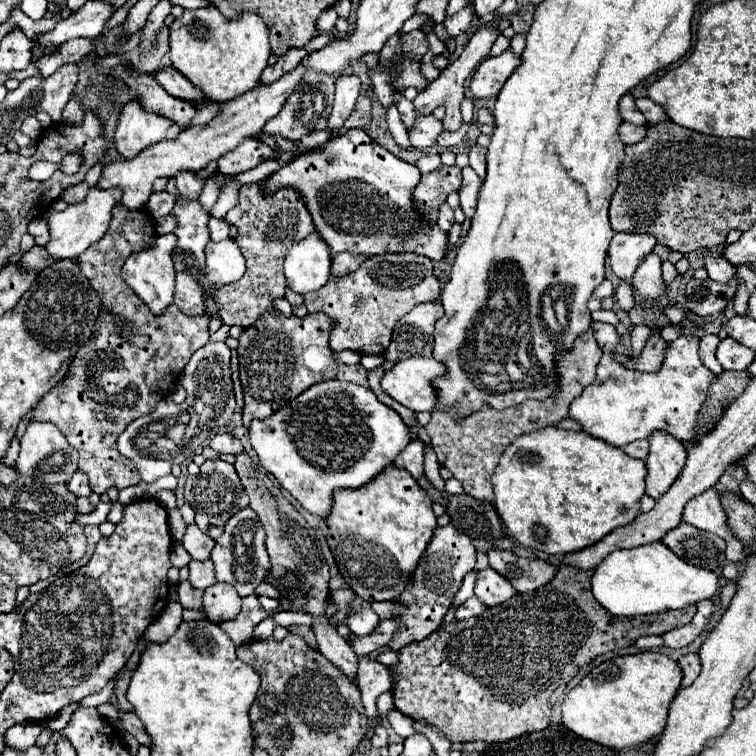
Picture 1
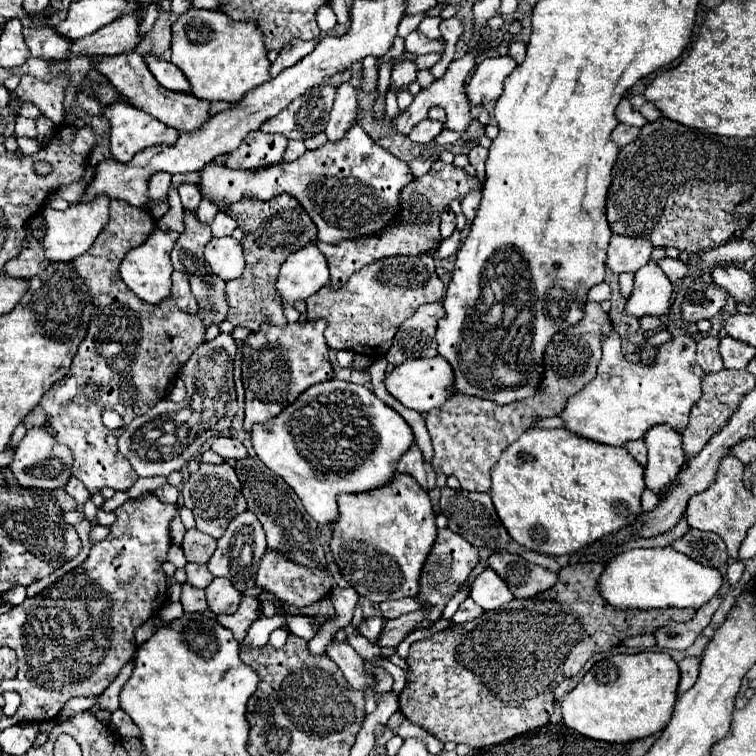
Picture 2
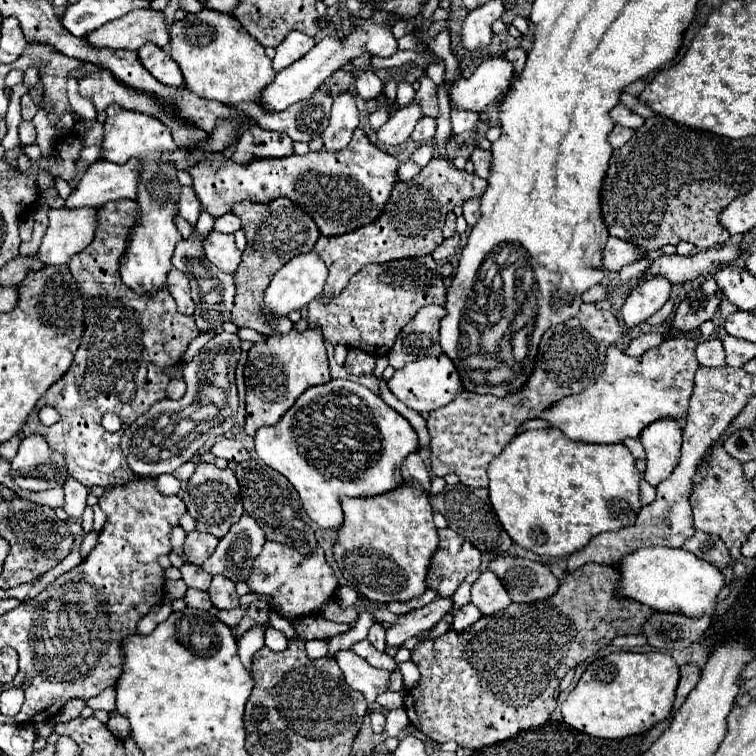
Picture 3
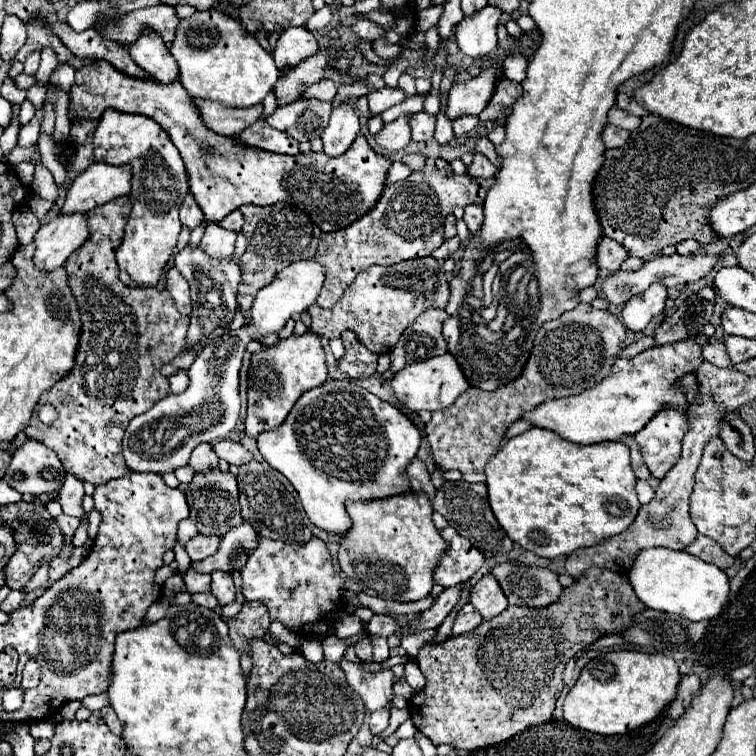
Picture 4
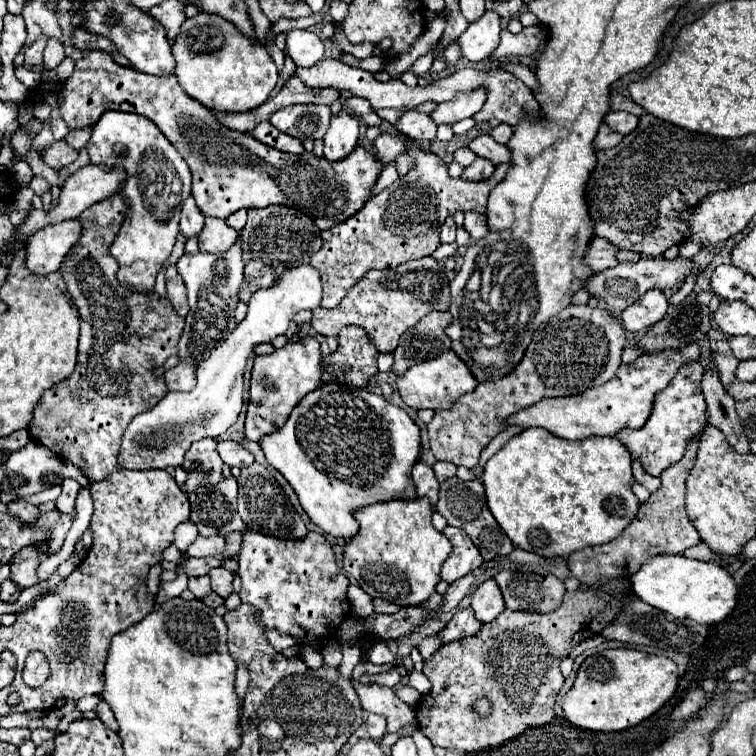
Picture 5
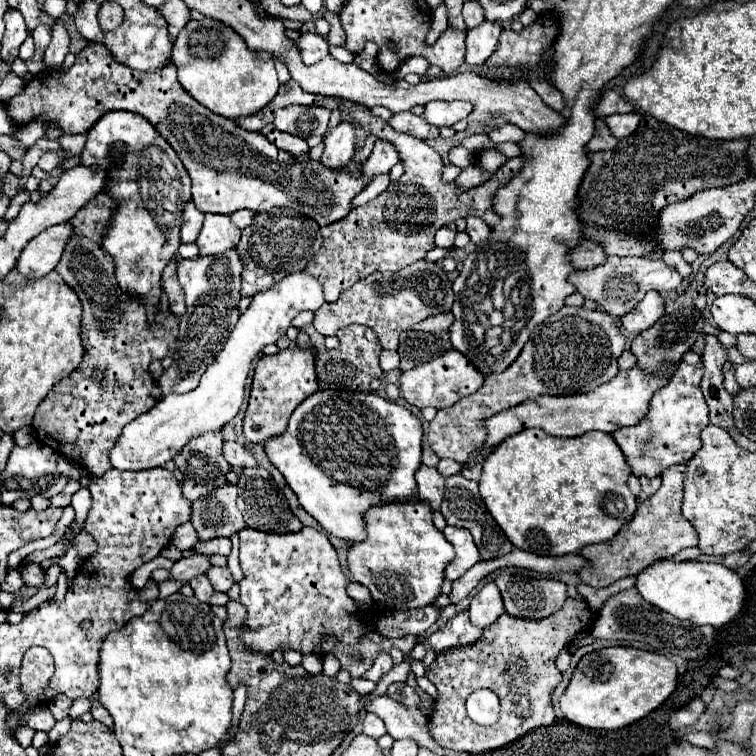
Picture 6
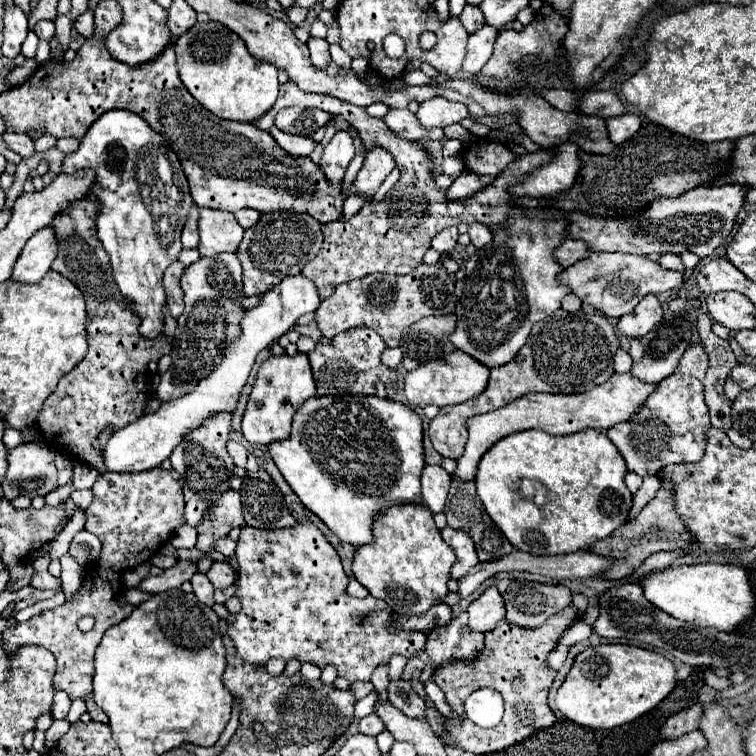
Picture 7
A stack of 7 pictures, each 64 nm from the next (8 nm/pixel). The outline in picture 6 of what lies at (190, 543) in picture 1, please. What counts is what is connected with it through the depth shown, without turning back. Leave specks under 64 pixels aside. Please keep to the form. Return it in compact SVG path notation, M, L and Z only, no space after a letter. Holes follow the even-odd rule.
M212 538L208 542L196 542L192 546L192 552L196 554L204 554L204 556L210 556L210 554L222 554L222 556L228 556L232 550L232 542L230 538Z

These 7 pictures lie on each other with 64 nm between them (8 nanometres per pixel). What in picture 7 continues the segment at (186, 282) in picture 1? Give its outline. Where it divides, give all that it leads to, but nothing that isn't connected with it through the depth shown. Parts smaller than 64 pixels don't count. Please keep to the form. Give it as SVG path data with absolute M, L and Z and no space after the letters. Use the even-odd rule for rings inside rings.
M174 262L166 268L164 272L164 290L166 290L166 302L168 308L172 312L174 318L178 318L184 310L184 302L182 302L182 288L180 288L180 276L182 276L184 264L182 262Z

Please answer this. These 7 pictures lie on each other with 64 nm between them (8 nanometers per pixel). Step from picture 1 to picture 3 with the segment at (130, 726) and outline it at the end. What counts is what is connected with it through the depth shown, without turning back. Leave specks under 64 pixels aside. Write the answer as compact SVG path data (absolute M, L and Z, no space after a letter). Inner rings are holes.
M110 712L110 720L108 720L110 730L118 736L118 738L128 738L130 736L130 722L128 718L124 718L118 712Z

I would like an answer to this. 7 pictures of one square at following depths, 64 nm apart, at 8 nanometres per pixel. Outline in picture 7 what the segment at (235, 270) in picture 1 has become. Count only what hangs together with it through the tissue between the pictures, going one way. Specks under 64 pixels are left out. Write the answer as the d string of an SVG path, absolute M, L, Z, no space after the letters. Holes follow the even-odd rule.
M210 208L200 210L198 226L200 226L200 244L198 244L200 256L236 252L244 234L244 228L236 224L234 214L210 210Z

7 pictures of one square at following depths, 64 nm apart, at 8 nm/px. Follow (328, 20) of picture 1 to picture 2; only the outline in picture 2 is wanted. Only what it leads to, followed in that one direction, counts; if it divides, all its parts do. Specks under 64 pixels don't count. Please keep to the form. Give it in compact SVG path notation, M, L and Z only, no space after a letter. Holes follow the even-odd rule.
M329 4L318 9L316 20L320 30L324 32L332 30L337 24L337 17Z

